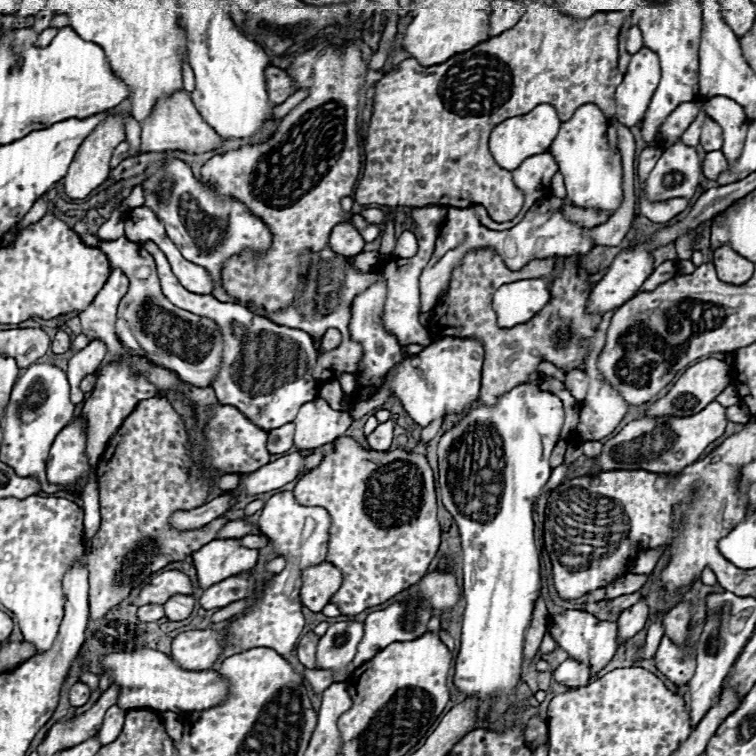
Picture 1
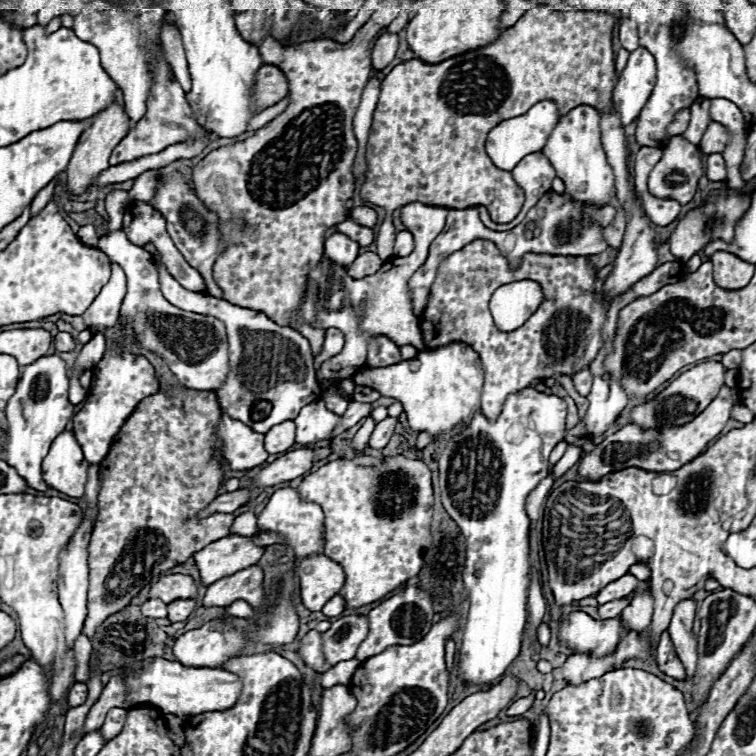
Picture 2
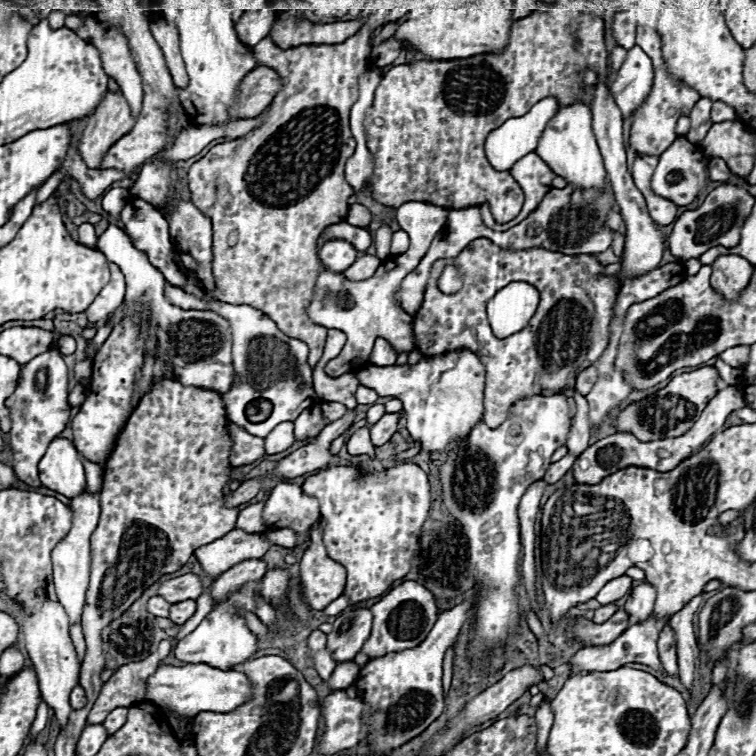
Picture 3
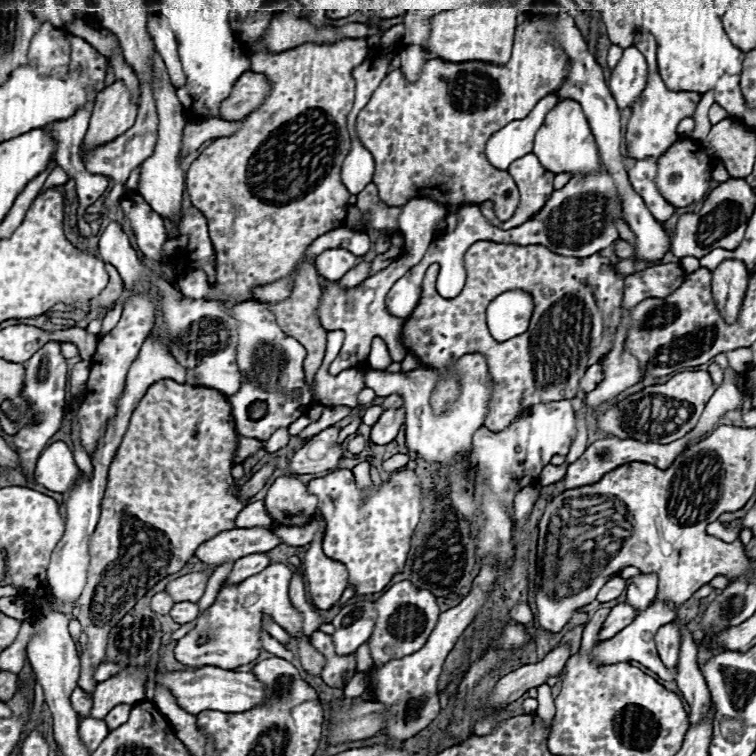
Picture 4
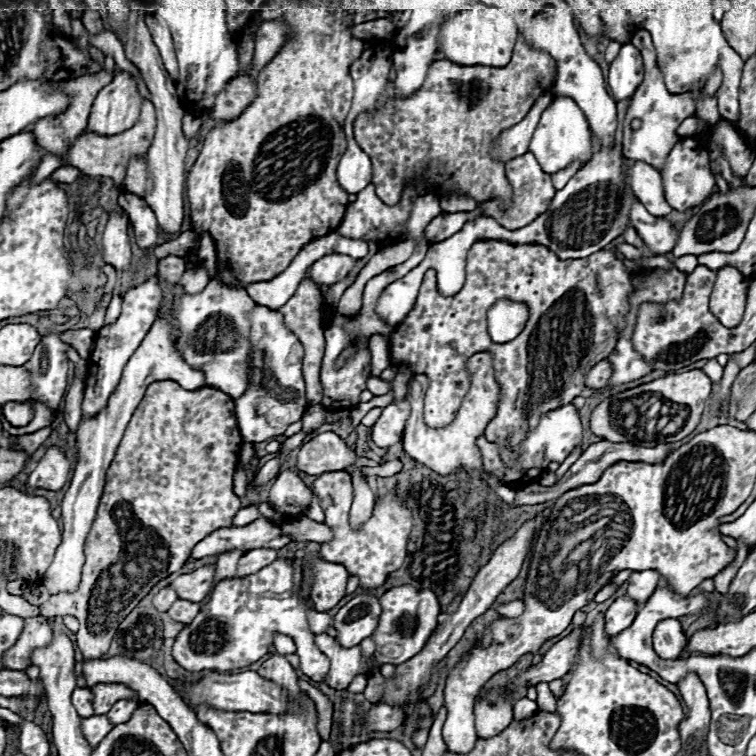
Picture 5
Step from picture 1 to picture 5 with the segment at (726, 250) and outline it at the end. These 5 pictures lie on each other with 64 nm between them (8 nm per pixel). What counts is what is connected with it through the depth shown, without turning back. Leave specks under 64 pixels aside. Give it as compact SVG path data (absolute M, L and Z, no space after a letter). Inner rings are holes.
M732 266L720 268L710 294L710 312L724 324L736 326L744 316L748 280Z

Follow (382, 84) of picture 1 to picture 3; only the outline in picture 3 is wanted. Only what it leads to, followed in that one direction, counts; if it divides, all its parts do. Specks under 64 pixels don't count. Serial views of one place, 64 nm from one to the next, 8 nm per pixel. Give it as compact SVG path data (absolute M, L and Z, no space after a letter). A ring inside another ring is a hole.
M548 6L544 10L536 10L532 12L530 16L526 18L520 18L514 22L512 26L512 34L510 34L510 44L506 48L504 54L498 54L498 56L470 56L466 60L420 60L418 64L402 64L402 66L394 66L390 72L384 74L382 82L378 84L376 88L376 94L374 94L374 102L372 106L368 108L366 112L366 120L364 120L364 130L366 130L366 144L368 144L368 150L372 152L374 156L374 174L370 178L370 188L372 188L372 198L384 206L390 206L390 208L398 208L402 206L404 202L430 202L430 204L436 204L436 206L444 206L444 208L466 208L466 206L478 206L478 204L490 204L490 210L496 218L496 222L504 224L506 220L512 220L514 216L518 216L520 208L522 208L522 200L524 200L524 194L522 190L518 188L516 180L510 176L510 172L498 172L490 166L490 162L486 160L486 154L484 154L484 140L486 136L500 128L506 120L510 118L518 118L518 116L524 116L536 102L540 102L542 98L548 98L548 96L554 96L558 100L560 106L566 106L566 104L574 104L574 102L582 102L584 98L584 88L580 86L580 78L578 78L578 72L580 68L586 68L586 66L592 66L602 84L608 82L606 74L608 74L608 52L606 52L606 46L602 44L602 34L604 34L604 20L602 18L596 18L596 16L590 16L588 12L576 12L576 10L570 10L570 6Z

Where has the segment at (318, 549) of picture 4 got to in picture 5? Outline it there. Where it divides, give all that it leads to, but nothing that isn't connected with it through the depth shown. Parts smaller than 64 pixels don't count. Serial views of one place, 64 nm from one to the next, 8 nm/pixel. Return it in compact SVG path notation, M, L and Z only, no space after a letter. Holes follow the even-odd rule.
M312 558L312 570L314 570L314 584L312 584L310 600L316 612L328 612L346 594L348 572L342 564L324 562L318 558Z

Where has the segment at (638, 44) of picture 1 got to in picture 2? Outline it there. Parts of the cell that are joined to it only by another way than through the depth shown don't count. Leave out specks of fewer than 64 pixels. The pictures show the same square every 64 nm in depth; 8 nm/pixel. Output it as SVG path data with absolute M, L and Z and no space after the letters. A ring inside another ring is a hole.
M620 18L618 24L618 38L626 50L638 48L638 32L636 32L636 22L632 18Z

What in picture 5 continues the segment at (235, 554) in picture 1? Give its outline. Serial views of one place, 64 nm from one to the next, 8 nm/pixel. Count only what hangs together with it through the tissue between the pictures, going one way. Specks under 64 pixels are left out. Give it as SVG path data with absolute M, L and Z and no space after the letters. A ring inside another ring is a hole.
M258 518L246 526L230 526L220 528L208 534L204 540L200 540L192 552L190 558L206 558L206 556L218 556L230 550L254 550L254 548L282 548L286 544L294 542L292 536L282 534L280 524Z

